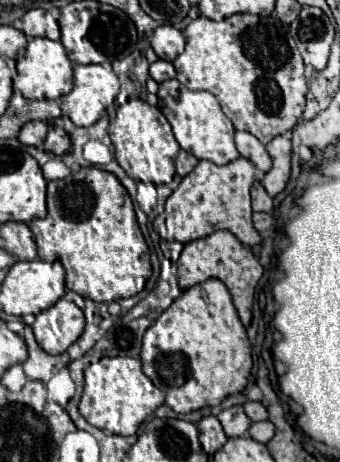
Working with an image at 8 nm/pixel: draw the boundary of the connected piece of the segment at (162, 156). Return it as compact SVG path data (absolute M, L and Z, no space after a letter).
M129 100L117 108L115 122L109 128L111 142L115 146L115 158L121 168L133 178L151 184L169 184L175 176L175 158L179 154L179 144L173 136L171 124L161 114L157 106L149 106L143 100Z

